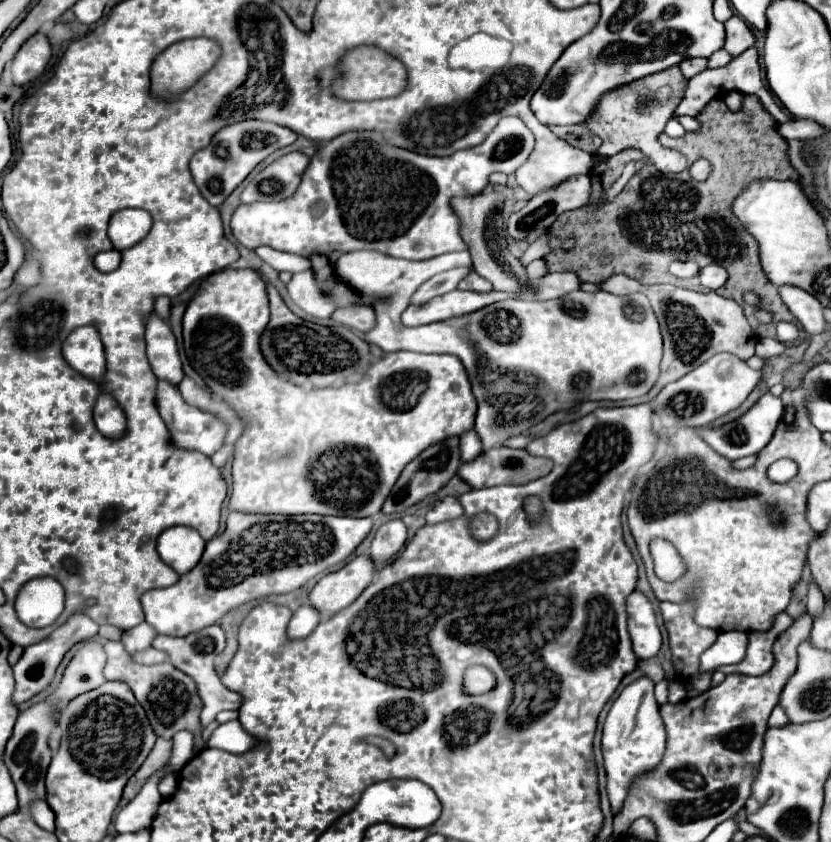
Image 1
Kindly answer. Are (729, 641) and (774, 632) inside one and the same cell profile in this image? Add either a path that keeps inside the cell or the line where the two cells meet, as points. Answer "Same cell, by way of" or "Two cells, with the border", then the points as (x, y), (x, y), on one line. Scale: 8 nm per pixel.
Two cells, with the border (717, 671), (722, 666), (739, 664), (744, 660), (749, 642), (749, 633)

